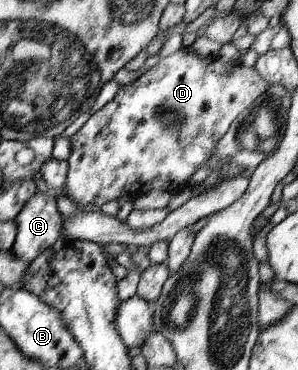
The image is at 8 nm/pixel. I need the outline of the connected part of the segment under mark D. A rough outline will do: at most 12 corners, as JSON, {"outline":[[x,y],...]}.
{"outline":[[181,48],[70,137],[67,195],[179,193],[270,84]]}

